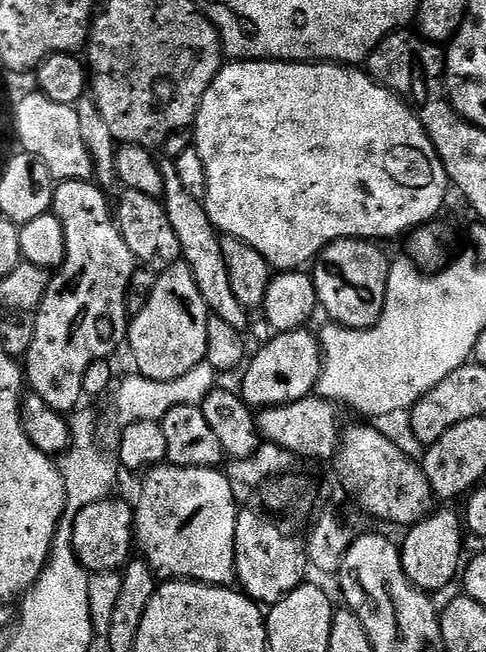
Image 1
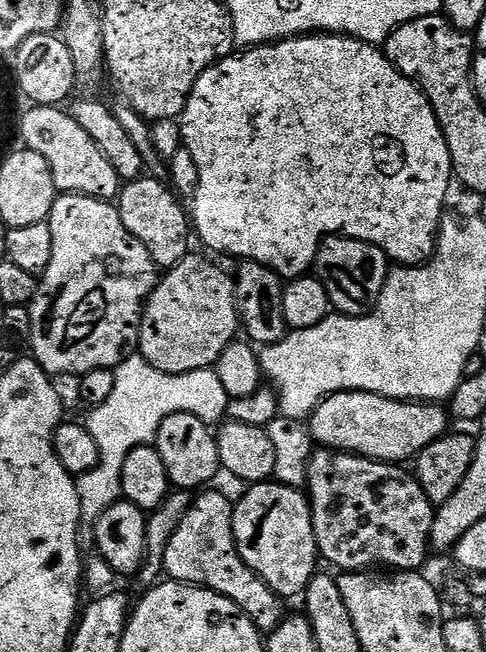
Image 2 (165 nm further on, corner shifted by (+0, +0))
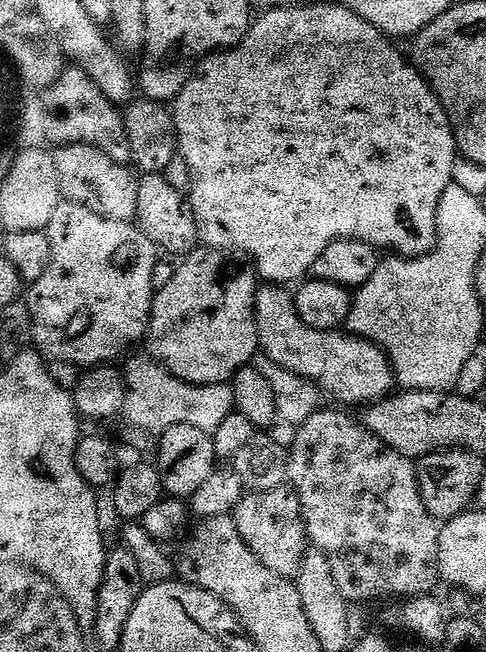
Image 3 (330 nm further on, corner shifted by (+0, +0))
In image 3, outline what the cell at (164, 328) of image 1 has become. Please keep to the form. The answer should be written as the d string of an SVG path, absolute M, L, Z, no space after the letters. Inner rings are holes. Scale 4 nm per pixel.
M197 247L179 261L180 269L168 285L161 287L152 301L152 319L148 322L146 344L152 347L151 359L187 384L201 386L227 385L240 368L249 367L260 352L256 325L258 273L251 262L235 264L229 253L219 248Z

